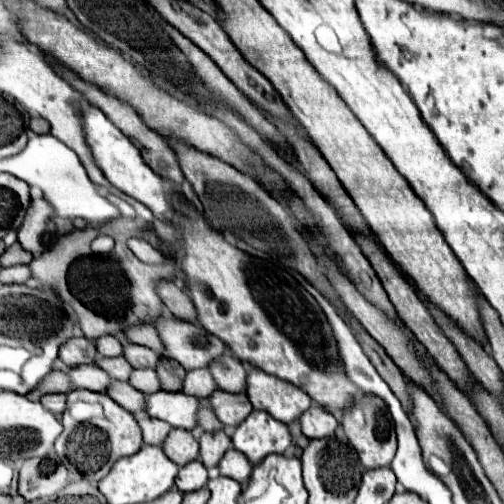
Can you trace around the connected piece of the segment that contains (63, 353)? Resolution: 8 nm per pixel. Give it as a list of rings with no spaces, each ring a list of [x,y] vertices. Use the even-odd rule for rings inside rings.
[[[72,337],[60,347],[60,361],[74,367],[82,363],[94,363],[96,347],[84,337]]]

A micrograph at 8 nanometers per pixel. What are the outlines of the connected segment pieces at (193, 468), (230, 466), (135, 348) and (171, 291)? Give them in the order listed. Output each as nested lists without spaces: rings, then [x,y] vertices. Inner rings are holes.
[[[198,459],[180,467],[178,477],[176,477],[176,487],[184,493],[202,489],[206,483],[208,483],[208,473],[206,473],[206,467],[202,465],[202,461],[198,461]]]
[[[236,449],[226,451],[226,455],[222,457],[218,469],[220,469],[220,475],[232,477],[238,483],[246,483],[248,477],[250,477],[250,473],[252,473],[250,461],[246,461],[246,457],[242,453],[238,453]]]
[[[124,343],[124,357],[126,361],[134,367],[134,369],[142,369],[142,367],[154,367],[158,361],[158,355],[142,345],[134,345],[134,343]]]
[[[166,279],[156,281],[156,293],[160,295],[160,299],[164,301],[164,305],[166,305],[176,317],[182,317],[184,321],[194,321],[194,323],[198,323],[198,319],[196,319],[196,309],[194,309],[192,299],[186,297],[186,293],[180,293],[174,285],[170,285],[170,281],[166,281]]]

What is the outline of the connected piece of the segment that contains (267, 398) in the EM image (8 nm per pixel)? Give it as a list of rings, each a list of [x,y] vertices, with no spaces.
[[[248,367],[246,393],[254,409],[270,413],[282,423],[296,421],[312,403],[308,393],[258,367]]]

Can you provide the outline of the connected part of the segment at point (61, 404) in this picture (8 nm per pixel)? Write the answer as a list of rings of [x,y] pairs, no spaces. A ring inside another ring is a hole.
[[[54,393],[54,395],[44,395],[40,401],[50,413],[54,413],[56,417],[60,417],[66,409],[66,395],[64,393]]]

